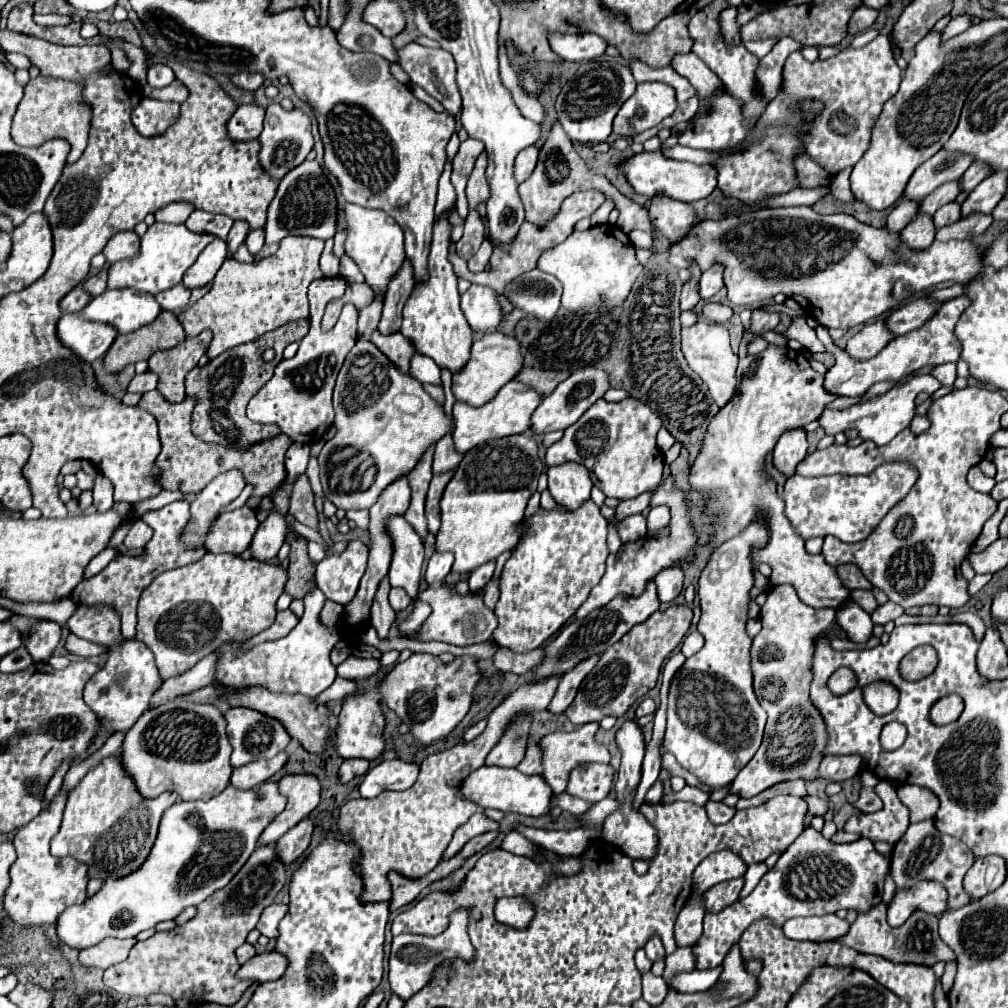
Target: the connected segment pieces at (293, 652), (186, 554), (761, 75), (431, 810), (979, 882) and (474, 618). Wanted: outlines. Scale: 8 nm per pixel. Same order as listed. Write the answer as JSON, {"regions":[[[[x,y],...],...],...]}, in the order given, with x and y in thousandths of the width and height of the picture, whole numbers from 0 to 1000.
{"regions":[[[[316,583],[307,587],[303,593],[303,609],[283,633],[273,637],[261,637],[247,645],[241,645],[237,637],[223,637],[215,643],[215,669],[213,677],[243,683],[243,681],[261,681],[269,687],[285,687],[285,688],[303,688],[303,690],[316,690],[324,685],[330,675],[334,673],[332,661],[326,655],[330,641],[338,635],[338,627],[334,623],[322,623],[316,617],[316,607],[322,599],[322,591]]],[[[172,498],[156,508],[144,510],[142,518],[152,520],[152,534],[146,538],[144,546],[138,552],[128,552],[126,548],[118,548],[108,562],[98,567],[96,571],[82,575],[76,579],[74,583],[74,599],[108,599],[112,601],[118,609],[120,609],[120,629],[122,633],[134,633],[134,619],[136,619],[136,595],[142,587],[142,583],[146,583],[150,579],[150,575],[158,569],[158,565],[172,565],[172,563],[180,563],[186,560],[191,560],[195,556],[199,556],[199,552],[205,550],[203,542],[188,542],[182,538],[182,528],[184,522],[189,516],[189,508],[188,508],[188,498]]],[[[775,38],[769,48],[753,60],[753,65],[751,65],[751,73],[749,73],[749,79],[751,79],[751,91],[761,97],[761,101],[765,101],[767,97],[771,97],[775,85],[777,85],[777,77],[775,77],[775,69],[777,69],[777,63],[779,63],[779,58],[787,52],[795,50],[795,44],[793,42],[787,42],[787,38]]],[[[543,673],[541,677],[535,679],[527,679],[527,677],[519,677],[483,714],[483,722],[477,730],[473,730],[469,736],[463,738],[453,738],[445,744],[439,744],[436,748],[428,748],[418,756],[418,766],[414,776],[400,784],[400,786],[380,786],[374,792],[362,794],[362,792],[352,792],[352,794],[344,794],[338,804],[336,804],[336,812],[332,815],[332,823],[334,823],[334,833],[340,835],[350,835],[354,837],[354,841],[358,843],[358,853],[352,859],[354,867],[358,867],[358,875],[362,875],[362,885],[358,887],[358,895],[386,895],[388,893],[388,875],[384,871],[384,865],[392,863],[394,867],[402,869],[402,871],[420,871],[422,867],[426,867],[439,851],[441,841],[445,839],[449,825],[459,819],[469,806],[473,804],[473,798],[465,796],[465,792],[457,792],[455,782],[457,776],[467,768],[467,764],[473,764],[481,758],[481,752],[485,748],[485,744],[493,738],[495,730],[501,726],[501,720],[507,716],[509,710],[513,710],[515,706],[535,706],[535,704],[543,704],[551,685],[553,685],[555,673]]],[[[993,849],[969,851],[965,861],[957,867],[955,881],[965,889],[965,893],[989,883],[997,875],[997,853]]],[[[436,581],[436,583],[424,583],[416,589],[420,597],[426,597],[430,607],[422,615],[418,629],[414,629],[414,635],[436,635],[451,641],[467,641],[475,637],[487,635],[487,629],[493,623],[493,611],[489,605],[485,605],[479,599],[479,593],[475,587],[465,587],[463,591],[457,591],[455,587],[447,585],[445,581]]]]}

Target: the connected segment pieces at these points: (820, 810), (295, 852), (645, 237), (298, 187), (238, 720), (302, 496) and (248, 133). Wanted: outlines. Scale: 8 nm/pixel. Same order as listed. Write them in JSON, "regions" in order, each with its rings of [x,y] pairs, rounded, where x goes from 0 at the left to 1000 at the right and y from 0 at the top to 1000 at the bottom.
{"regions":[[[[805,789],[799,790],[798,794],[803,798],[803,804],[801,804],[801,808],[799,808],[799,815],[797,815],[797,819],[801,821],[801,819],[805,819],[805,812],[807,812],[807,810],[818,810],[818,808],[820,808],[820,804],[822,804],[822,796],[816,794],[816,792]]],[[[303,812],[295,819],[291,819],[281,831],[275,833],[275,847],[283,857],[293,855],[307,841],[311,821],[313,821],[311,813]]],[[[628,228],[623,232],[627,242],[632,246],[647,247],[648,239],[646,234],[636,228]]],[[[303,159],[291,171],[287,171],[275,188],[263,222],[263,240],[275,242],[283,234],[311,234],[316,238],[326,238],[334,230],[334,194],[324,179],[320,167],[314,159]]],[[[229,702],[229,704],[223,706],[223,712],[225,712],[225,728],[227,728],[227,734],[229,734],[229,740],[231,740],[231,748],[229,748],[229,760],[231,762],[237,762],[237,760],[251,756],[251,754],[271,752],[273,748],[283,744],[283,740],[289,734],[285,730],[283,722],[275,714],[271,714],[263,708],[255,708],[255,704]]],[[[299,472],[291,482],[287,510],[291,510],[295,518],[314,526],[314,506],[311,500],[311,488],[309,488],[307,476],[303,472]]],[[[237,105],[225,122],[227,135],[236,141],[251,139],[259,133],[261,127],[261,117],[263,117],[263,107],[261,105]]]]}

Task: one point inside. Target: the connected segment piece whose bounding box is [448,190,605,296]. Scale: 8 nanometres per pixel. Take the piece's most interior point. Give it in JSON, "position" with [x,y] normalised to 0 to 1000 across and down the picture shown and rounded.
{"position":[504,260]}

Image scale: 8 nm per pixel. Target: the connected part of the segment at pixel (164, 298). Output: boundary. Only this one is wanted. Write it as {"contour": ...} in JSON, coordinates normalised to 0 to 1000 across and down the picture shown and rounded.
{"contour":[[[176,282],[168,288],[162,288],[154,294],[154,298],[160,302],[162,308],[170,308],[170,310],[178,310],[180,306],[186,304],[188,300],[188,294],[189,294],[189,288],[184,286],[182,282]]]}

